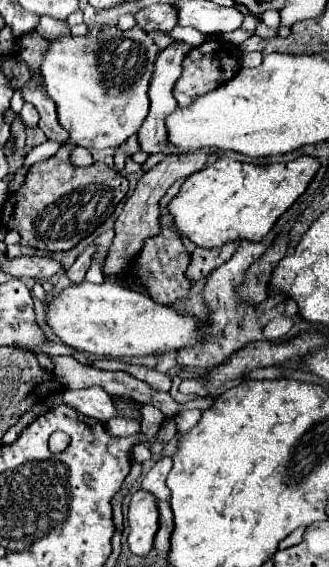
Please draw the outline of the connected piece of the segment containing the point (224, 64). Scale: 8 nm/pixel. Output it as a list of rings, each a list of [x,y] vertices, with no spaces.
[[[218,38],[196,46],[196,48],[184,58],[184,72],[182,72],[182,76],[180,76],[180,80],[176,82],[176,88],[174,88],[178,106],[180,106],[180,108],[188,108],[188,106],[190,106],[188,102],[192,102],[192,100],[196,100],[198,96],[204,96],[204,94],[216,90],[218,86],[222,86],[224,82],[228,82],[230,78],[234,78],[236,72],[238,72],[238,68],[240,68],[238,46],[220,42]]]

